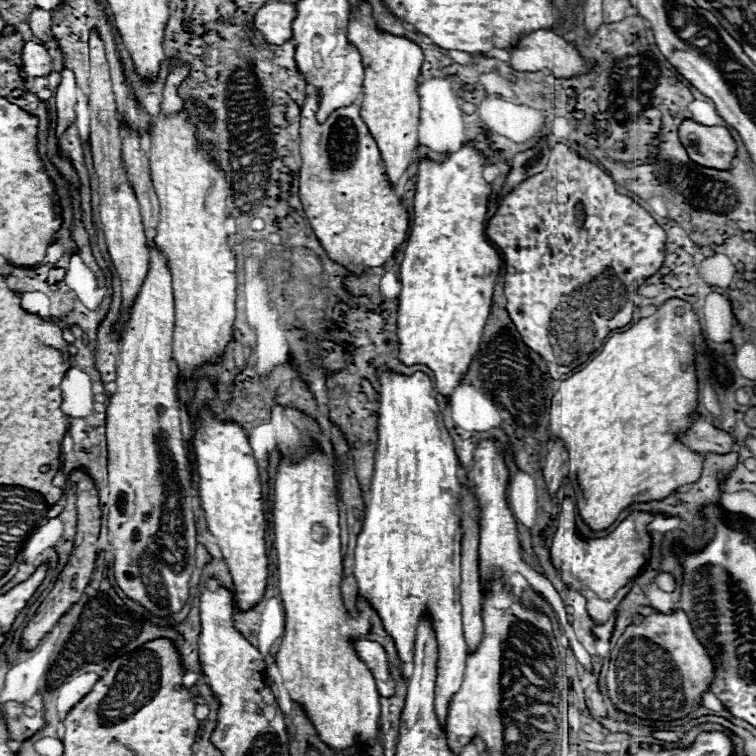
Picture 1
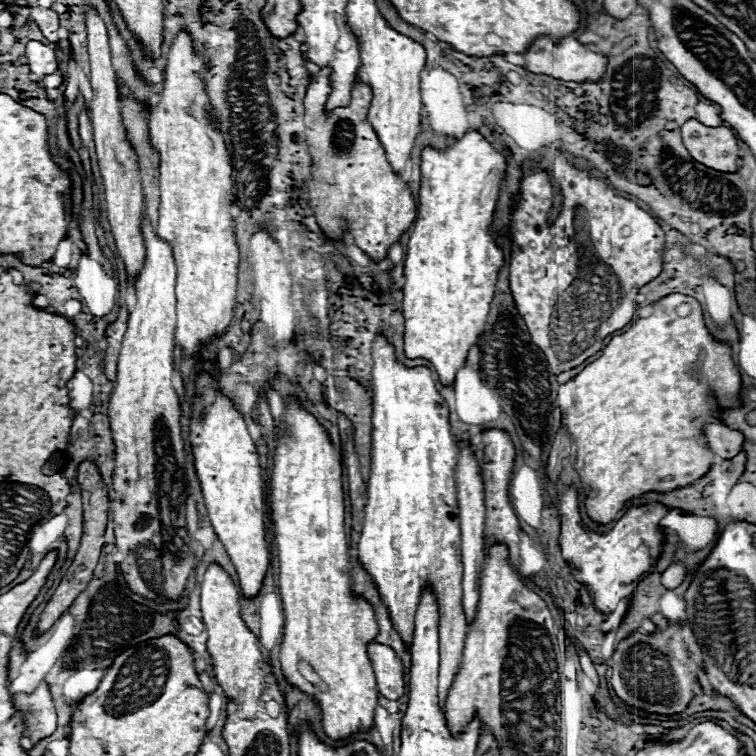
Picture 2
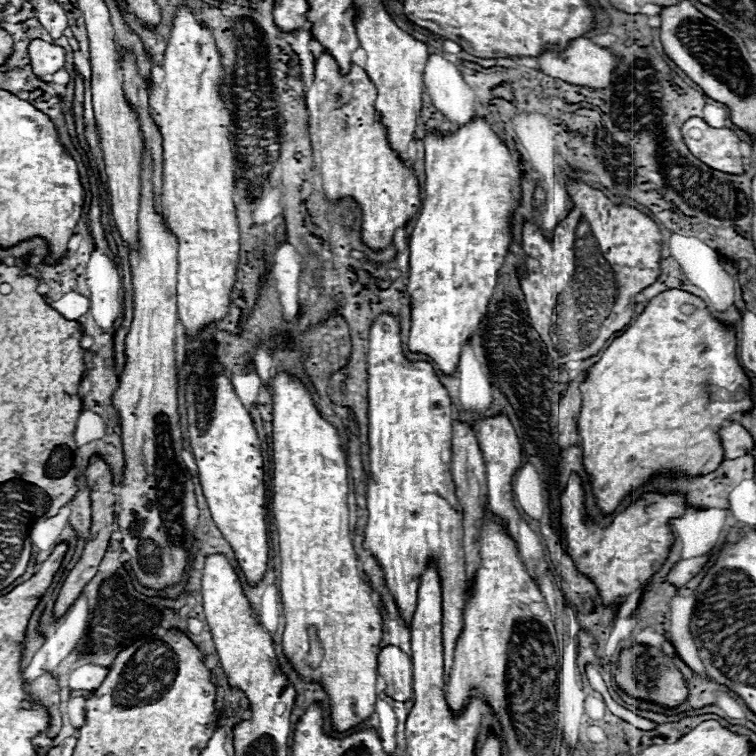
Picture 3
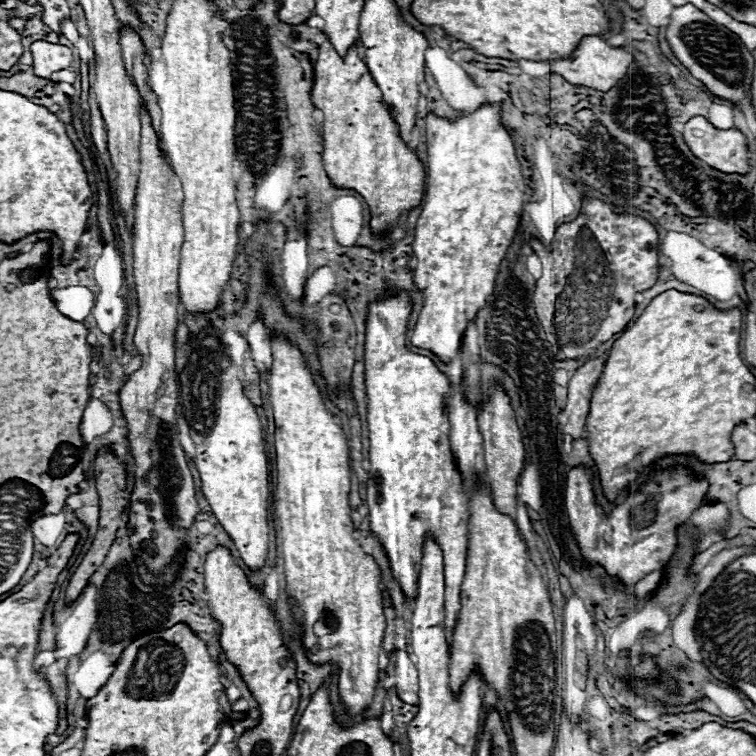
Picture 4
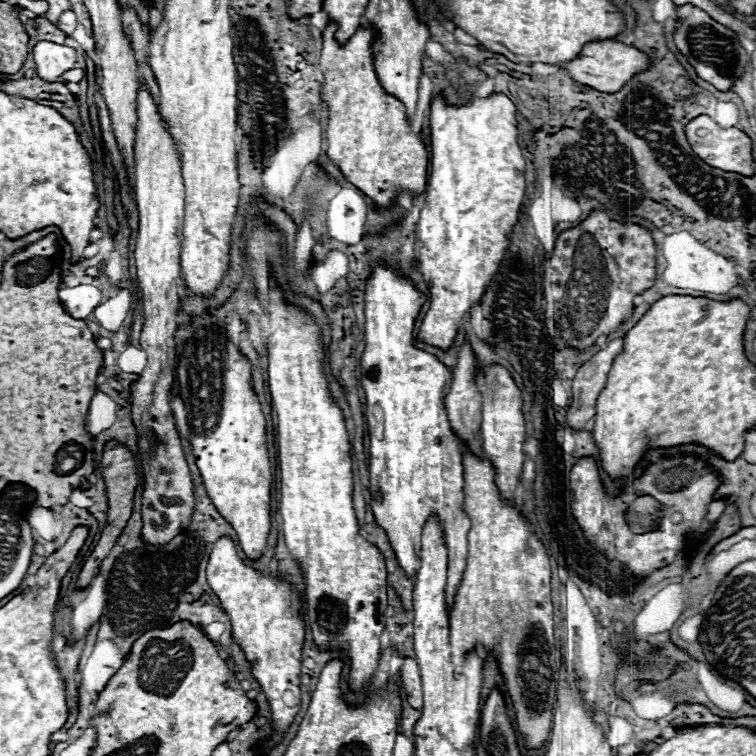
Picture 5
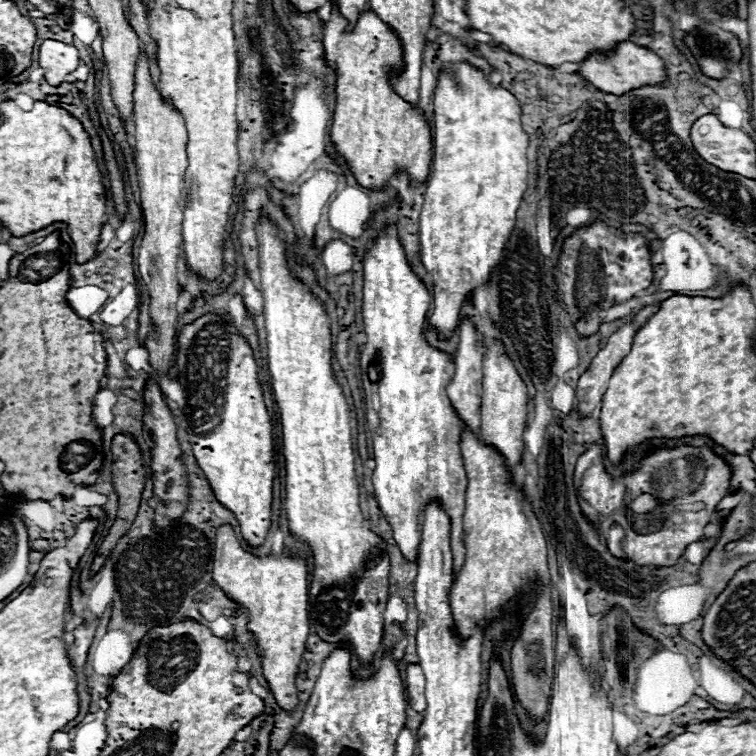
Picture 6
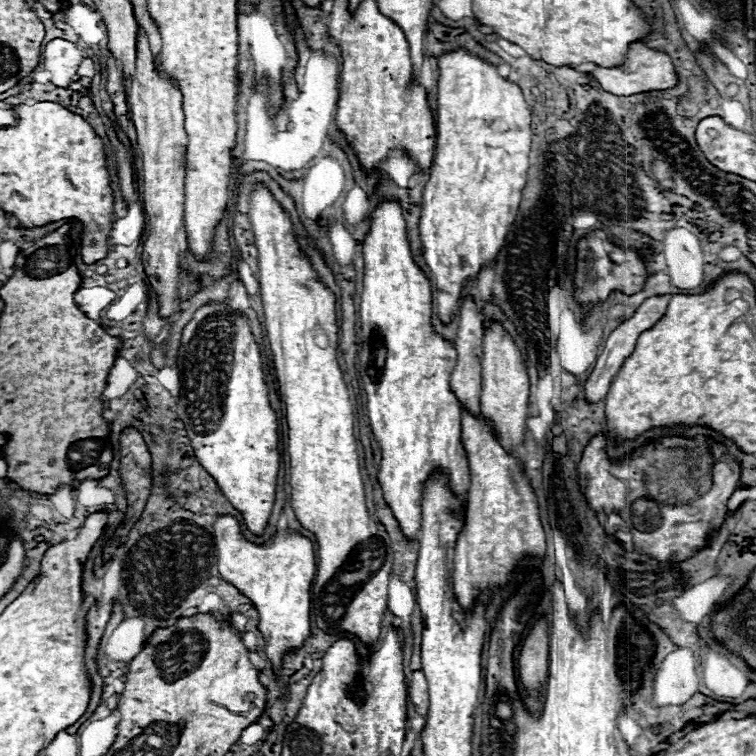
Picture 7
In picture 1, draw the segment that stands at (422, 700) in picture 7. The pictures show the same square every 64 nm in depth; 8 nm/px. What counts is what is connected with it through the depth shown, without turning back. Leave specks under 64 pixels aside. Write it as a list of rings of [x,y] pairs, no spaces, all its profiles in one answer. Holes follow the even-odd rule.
[[[354,640],[352,646],[354,646],[358,658],[370,668],[378,694],[380,696],[392,696],[394,680],[392,680],[390,670],[388,670],[390,666],[388,666],[384,648],[378,642],[372,642],[372,640]]]

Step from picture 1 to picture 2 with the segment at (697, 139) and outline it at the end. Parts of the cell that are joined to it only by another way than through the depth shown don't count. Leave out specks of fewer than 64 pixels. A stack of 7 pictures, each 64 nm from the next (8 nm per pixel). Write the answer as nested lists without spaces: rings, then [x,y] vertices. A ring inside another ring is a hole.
[[[690,118],[680,128],[682,142],[690,156],[704,166],[722,172],[736,172],[738,140],[734,132],[726,126],[704,126],[702,122]]]

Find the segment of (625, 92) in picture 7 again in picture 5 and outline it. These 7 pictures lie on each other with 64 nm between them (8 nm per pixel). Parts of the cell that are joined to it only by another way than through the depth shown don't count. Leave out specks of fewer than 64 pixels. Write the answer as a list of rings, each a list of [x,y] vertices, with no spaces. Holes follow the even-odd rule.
[[[600,40],[600,42],[584,44],[578,58],[566,62],[562,66],[562,70],[574,82],[582,82],[582,84],[586,84],[598,92],[614,92],[614,90],[620,90],[636,72],[640,72],[646,66],[648,66],[648,58],[642,52],[638,52],[636,48],[614,42],[614,40]]]

